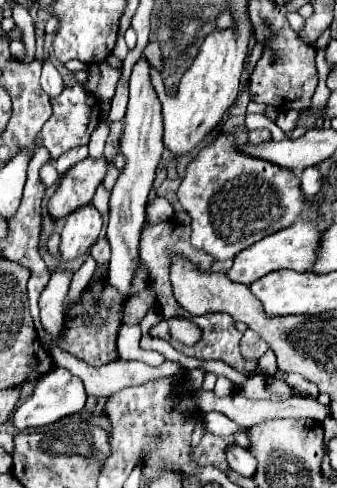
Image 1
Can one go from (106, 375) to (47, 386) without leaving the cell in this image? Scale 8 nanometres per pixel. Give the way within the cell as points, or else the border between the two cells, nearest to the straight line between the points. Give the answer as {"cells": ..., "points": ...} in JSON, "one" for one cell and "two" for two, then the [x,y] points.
{"cells":"two","points":[[56,367],[64,368],[68,370],[68,373],[79,378],[85,387],[88,397]]}

